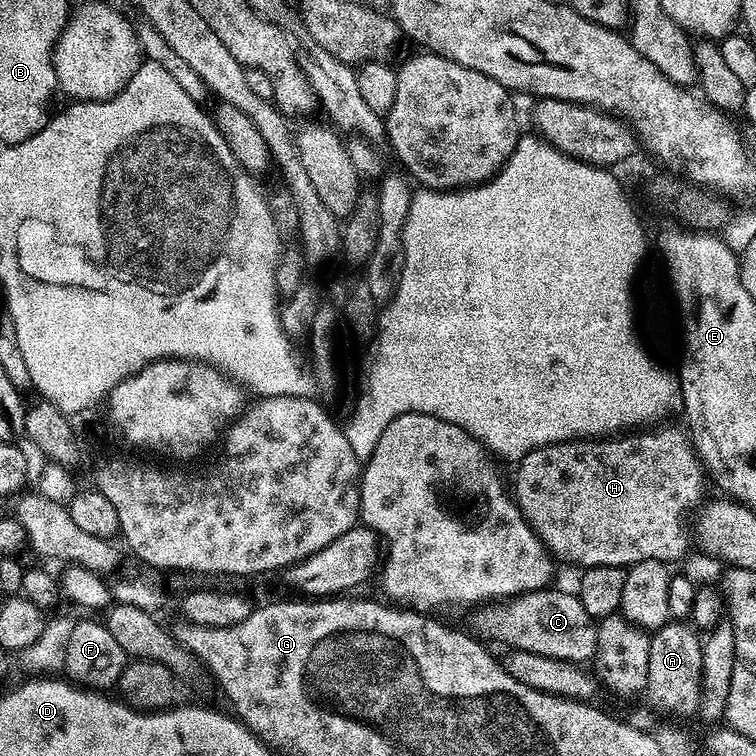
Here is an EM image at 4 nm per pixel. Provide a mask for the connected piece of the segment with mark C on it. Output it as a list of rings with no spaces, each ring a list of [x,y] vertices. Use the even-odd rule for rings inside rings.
[[[545,586],[538,591],[520,593],[492,602],[474,616],[474,629],[481,637],[496,640],[505,647],[530,651],[558,660],[582,664],[589,661],[595,650],[596,626],[586,613],[579,595]],[[490,605],[490,606],[488,606]]]

